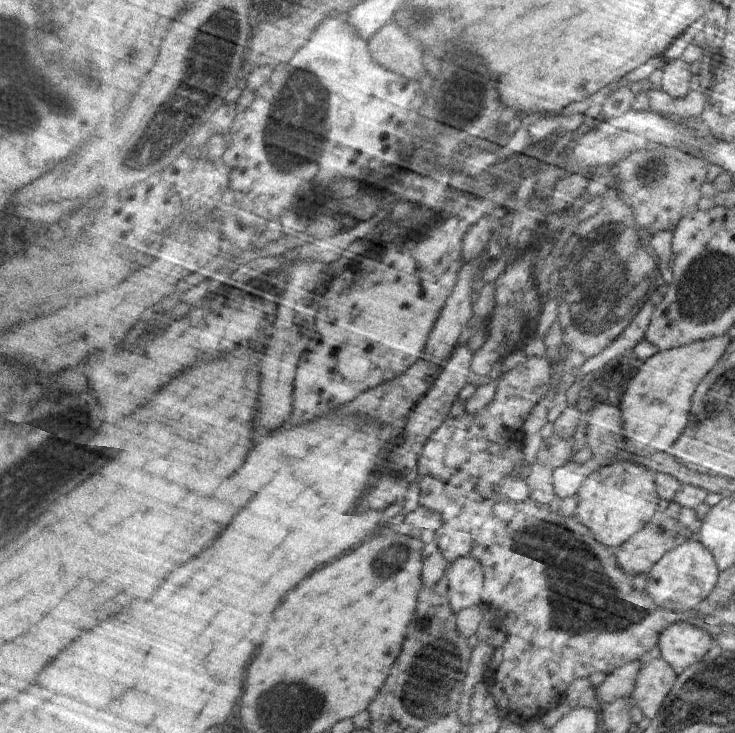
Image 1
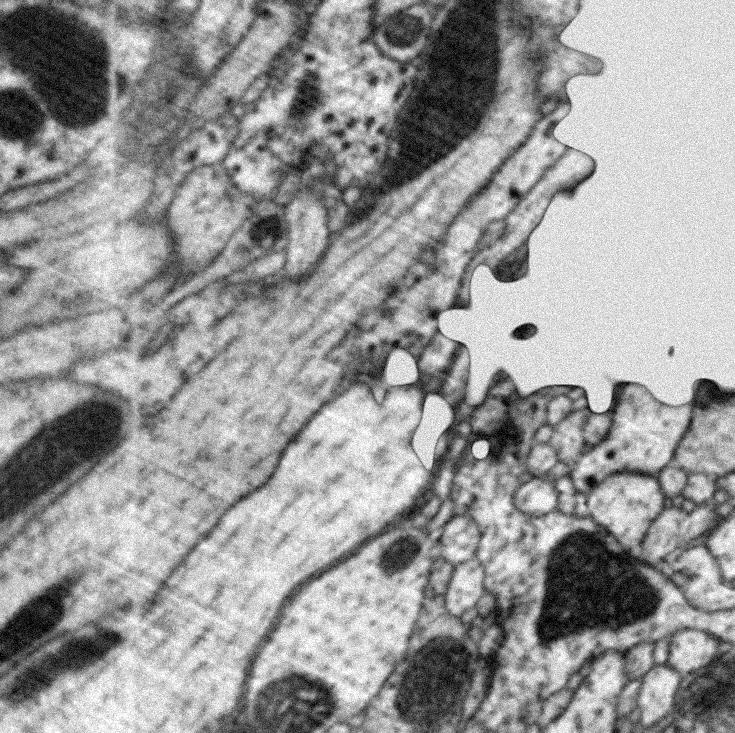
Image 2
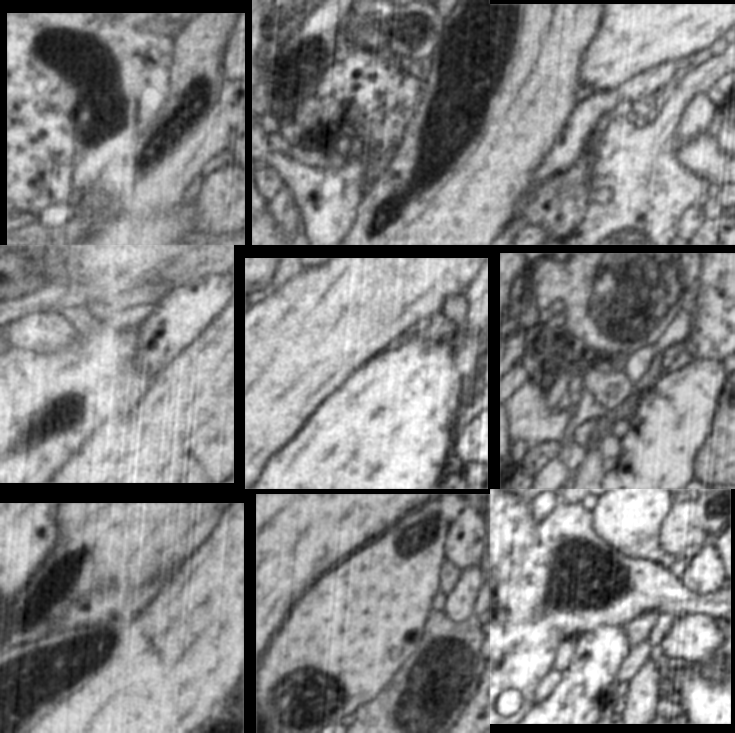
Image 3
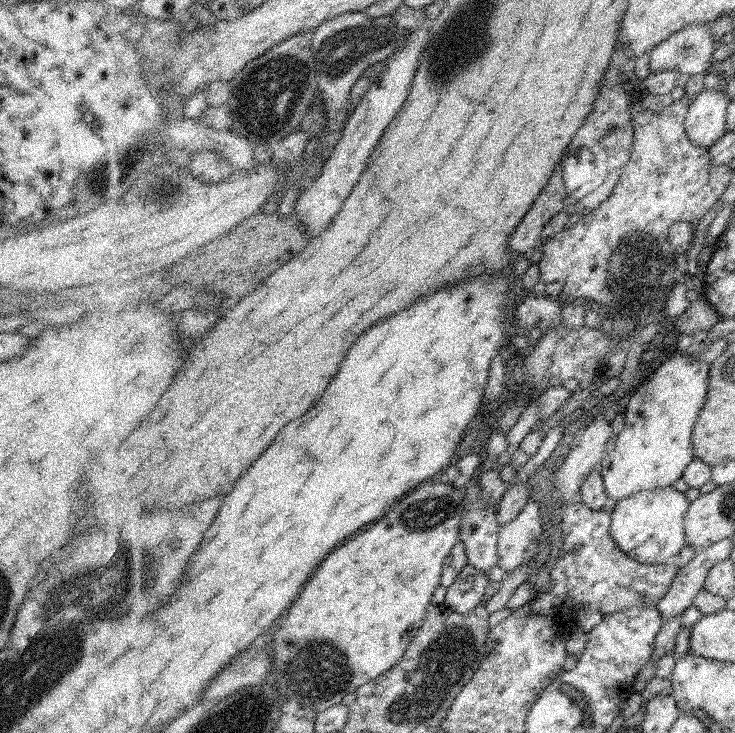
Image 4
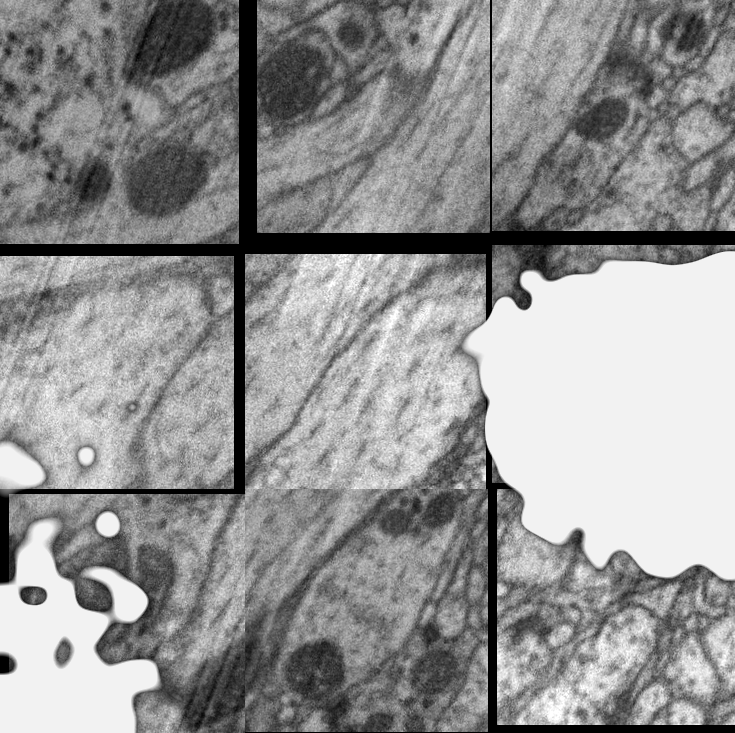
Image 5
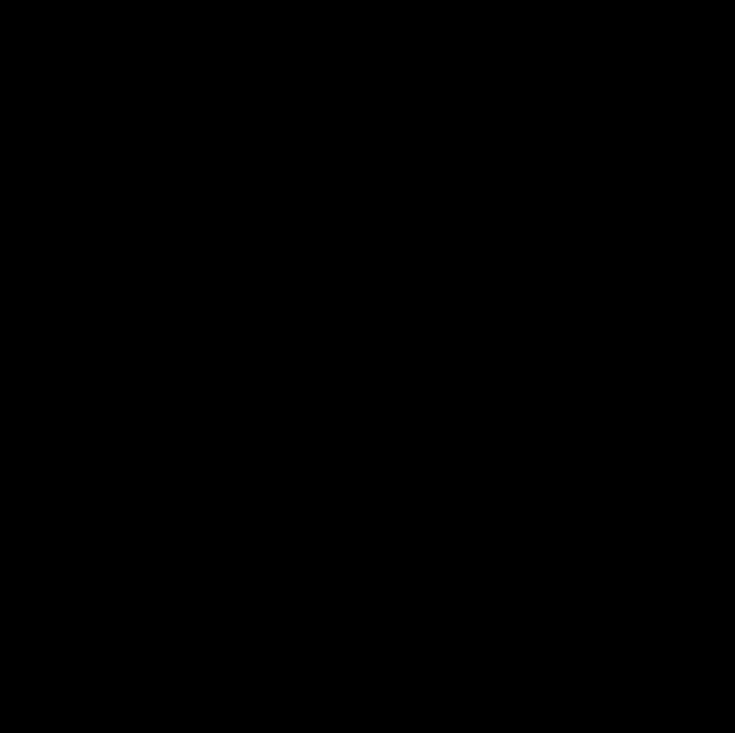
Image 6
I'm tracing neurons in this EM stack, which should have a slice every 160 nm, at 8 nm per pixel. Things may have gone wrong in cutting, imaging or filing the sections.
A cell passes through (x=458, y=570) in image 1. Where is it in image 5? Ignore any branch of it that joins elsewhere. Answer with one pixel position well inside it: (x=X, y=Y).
(x=451, y=621)

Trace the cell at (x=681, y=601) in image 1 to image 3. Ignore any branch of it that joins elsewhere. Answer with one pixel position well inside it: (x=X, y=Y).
(x=707, y=573)

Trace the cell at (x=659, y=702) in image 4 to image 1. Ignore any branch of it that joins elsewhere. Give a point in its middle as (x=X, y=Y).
(x=658, y=676)

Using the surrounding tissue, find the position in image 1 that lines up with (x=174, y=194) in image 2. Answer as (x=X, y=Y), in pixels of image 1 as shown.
(x=169, y=194)

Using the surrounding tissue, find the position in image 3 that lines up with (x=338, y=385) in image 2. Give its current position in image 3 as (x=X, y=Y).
(x=324, y=394)

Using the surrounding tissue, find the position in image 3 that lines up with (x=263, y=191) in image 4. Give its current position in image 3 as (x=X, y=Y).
(x=281, y=178)

